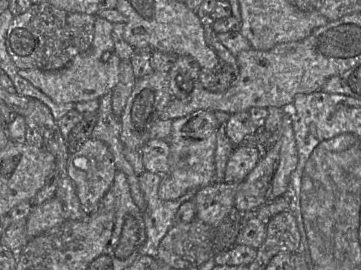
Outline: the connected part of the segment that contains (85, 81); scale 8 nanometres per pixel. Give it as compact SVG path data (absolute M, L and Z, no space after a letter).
M97 17L94 27L94 39L89 50L76 55L65 67L45 71L40 69L19 69L19 75L33 86L49 96L55 103L79 103L100 99L111 92L119 82L121 59L116 53L112 39L114 24Z

